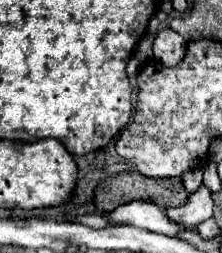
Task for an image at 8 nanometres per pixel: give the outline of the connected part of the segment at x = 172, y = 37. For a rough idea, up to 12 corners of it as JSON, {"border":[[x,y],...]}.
{"border":[[170,27],[154,41],[154,59],[172,67],[186,55],[186,41]]}

